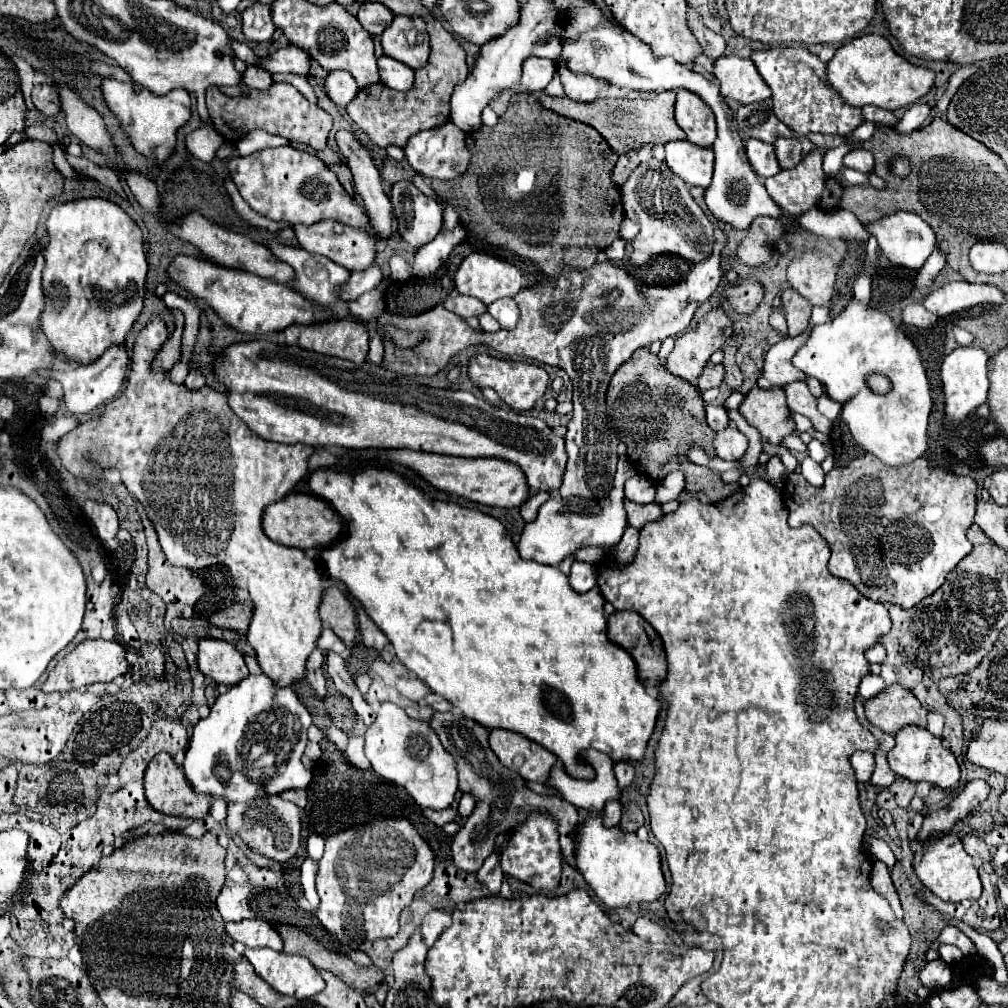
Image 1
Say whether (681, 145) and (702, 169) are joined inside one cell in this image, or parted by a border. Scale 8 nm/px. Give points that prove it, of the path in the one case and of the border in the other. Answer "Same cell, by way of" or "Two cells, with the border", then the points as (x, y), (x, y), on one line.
Same cell, by way of (688, 162)

